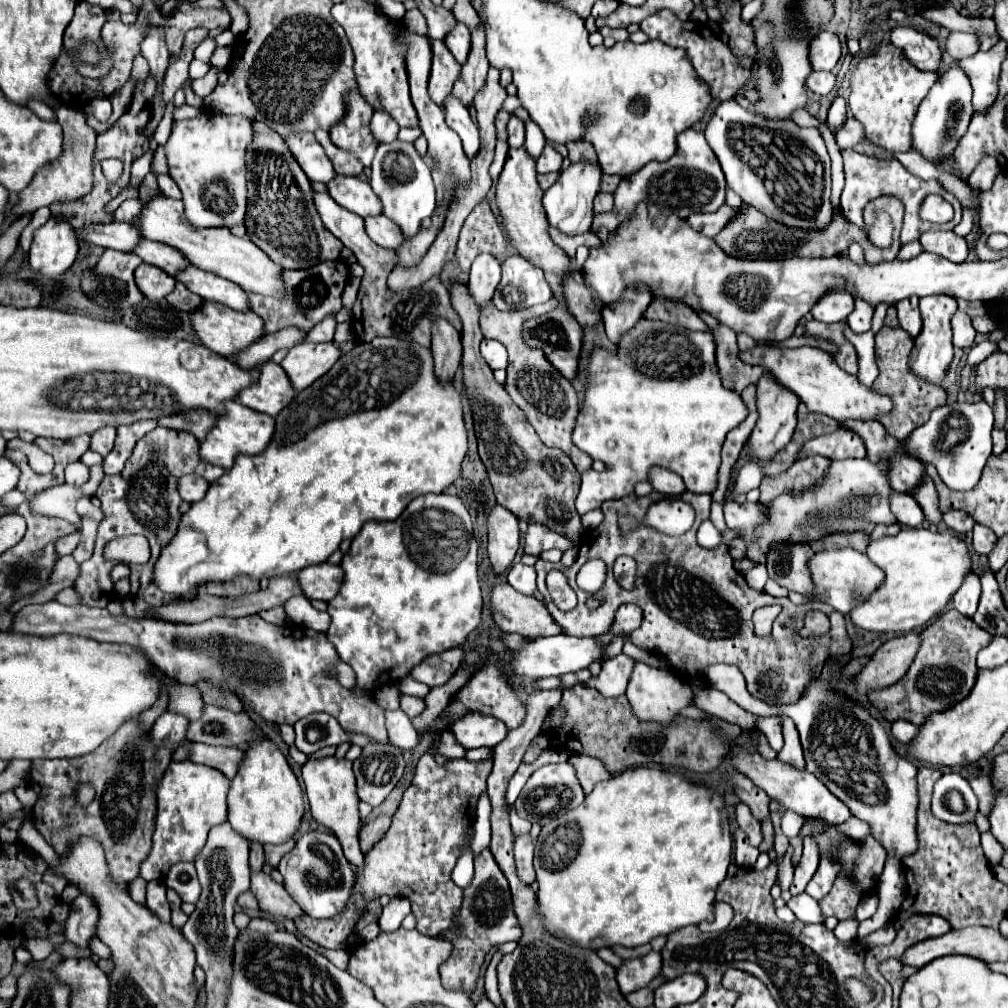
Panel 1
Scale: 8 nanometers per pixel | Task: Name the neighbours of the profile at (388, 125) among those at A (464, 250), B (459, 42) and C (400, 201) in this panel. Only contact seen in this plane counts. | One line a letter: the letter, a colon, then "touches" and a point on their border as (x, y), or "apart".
A: apart
B: apart
C: touches (388, 142)

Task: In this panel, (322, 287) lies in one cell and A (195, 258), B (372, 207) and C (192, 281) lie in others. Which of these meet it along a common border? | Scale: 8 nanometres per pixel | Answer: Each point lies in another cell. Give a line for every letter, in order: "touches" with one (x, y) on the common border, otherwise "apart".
A: touches (271, 295)
B: apart
C: touches (248, 301)

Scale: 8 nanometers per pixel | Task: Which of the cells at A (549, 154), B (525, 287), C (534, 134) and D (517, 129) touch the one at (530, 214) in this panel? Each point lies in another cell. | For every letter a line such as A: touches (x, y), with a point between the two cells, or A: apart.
A: touches (536, 167)
B: touches (541, 269)
C: touches (528, 153)
D: touches (516, 147)

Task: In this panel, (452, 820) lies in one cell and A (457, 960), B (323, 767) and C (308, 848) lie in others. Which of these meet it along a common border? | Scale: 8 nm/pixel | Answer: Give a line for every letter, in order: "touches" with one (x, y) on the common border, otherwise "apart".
A: touches (459, 911)
B: touches (363, 861)
C: touches (343, 906)

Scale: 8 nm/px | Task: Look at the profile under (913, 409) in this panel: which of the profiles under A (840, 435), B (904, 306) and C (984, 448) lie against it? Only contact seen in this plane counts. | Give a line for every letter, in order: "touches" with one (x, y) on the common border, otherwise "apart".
A: apart
B: touches (907, 332)
C: touches (922, 423)

